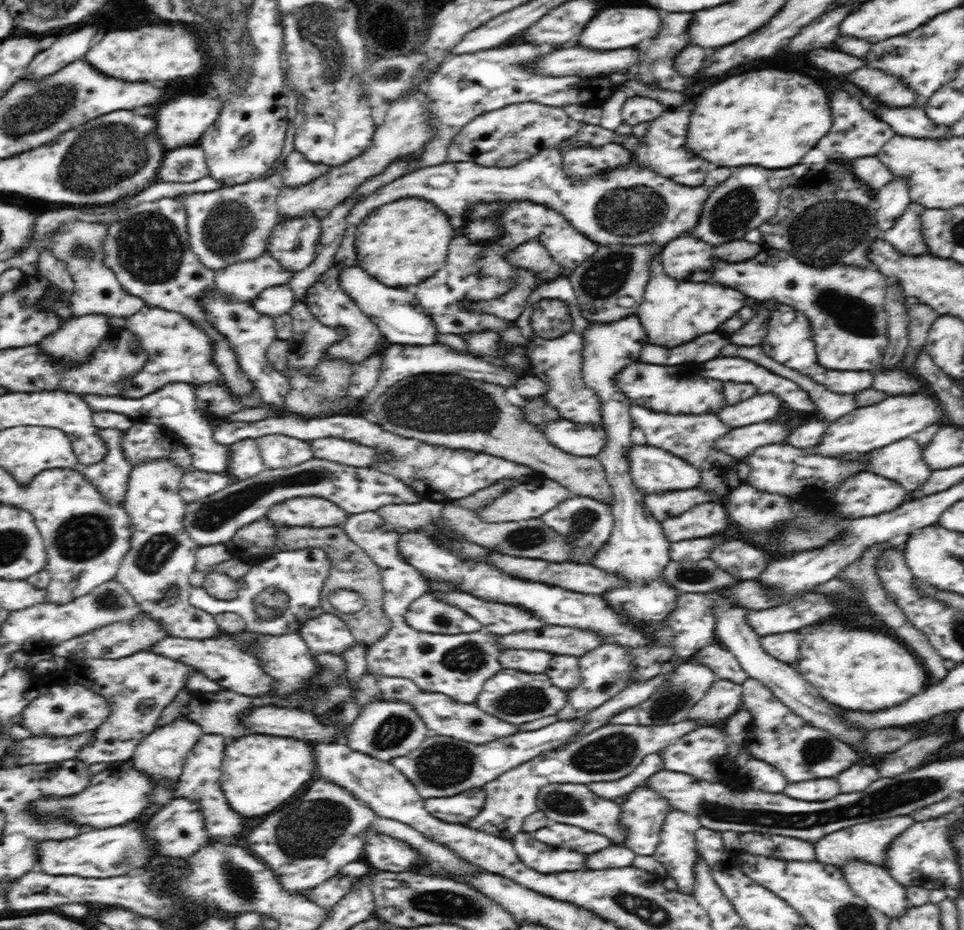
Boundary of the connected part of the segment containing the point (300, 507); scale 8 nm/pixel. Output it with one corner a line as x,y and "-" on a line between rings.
296,497
274,505
266,514
274,524
280,527
338,527
350,516
337,504
318,498

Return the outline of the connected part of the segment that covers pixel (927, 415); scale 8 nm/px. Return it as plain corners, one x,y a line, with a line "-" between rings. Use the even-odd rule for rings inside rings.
894,394
878,404
856,408
848,416
842,416
836,422
827,424
826,432
821,436
819,443
811,448
814,454
830,458
842,457
848,452
860,455
869,454
873,450
898,443
902,439
912,438
923,428
940,423
941,418
942,406
934,394

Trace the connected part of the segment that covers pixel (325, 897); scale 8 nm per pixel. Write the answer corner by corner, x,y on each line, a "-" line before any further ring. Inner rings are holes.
338,873
328,880
322,882
309,891
304,891
302,895
306,899
315,902
320,908
324,910
332,910
333,906
338,904
344,896
352,893
358,882
357,877
342,875

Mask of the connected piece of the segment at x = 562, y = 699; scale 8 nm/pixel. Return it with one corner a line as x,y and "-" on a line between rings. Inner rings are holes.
502,669
496,676
486,680
475,704
486,714
491,714
510,724
524,724
544,716
556,714
567,701
567,692
557,688
544,674
529,674
514,669

